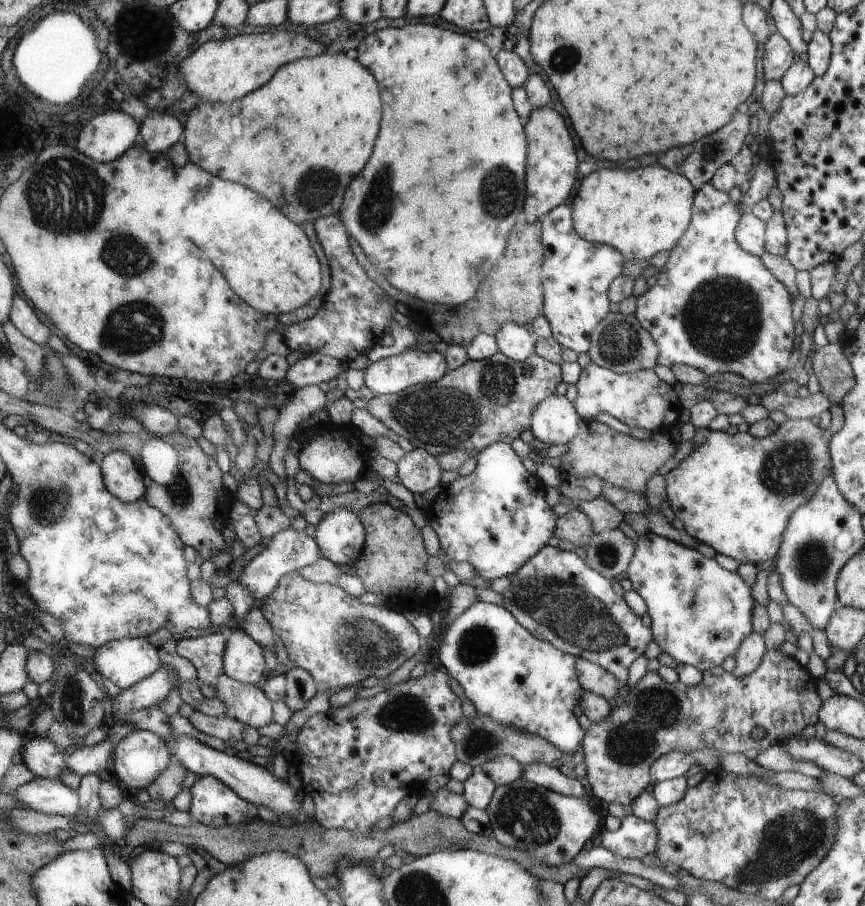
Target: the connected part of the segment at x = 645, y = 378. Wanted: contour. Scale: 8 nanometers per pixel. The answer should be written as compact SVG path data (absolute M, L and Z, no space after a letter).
M590 363L582 369L582 374L575 385L578 396L574 403L582 420L596 419L598 414L606 412L630 428L642 428L652 433L666 433L680 423L683 406L674 388L664 384L654 374L654 369L618 374L596 363Z

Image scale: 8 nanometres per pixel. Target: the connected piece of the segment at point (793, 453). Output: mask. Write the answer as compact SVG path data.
M788 419L778 426L776 432L763 439L750 433L730 435L726 431L711 430L697 449L663 476L667 502L692 538L714 548L716 554L730 556L740 564L750 563L758 567L762 562L778 556L784 530L787 530L792 514L810 502L822 480L834 471L829 443L822 438L822 434L824 430L821 427L806 419Z

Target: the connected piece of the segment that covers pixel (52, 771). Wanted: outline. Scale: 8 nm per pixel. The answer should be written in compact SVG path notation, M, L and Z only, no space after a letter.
M49 738L27 741L21 752L21 762L36 778L55 779L67 766L67 755L58 751L59 747Z

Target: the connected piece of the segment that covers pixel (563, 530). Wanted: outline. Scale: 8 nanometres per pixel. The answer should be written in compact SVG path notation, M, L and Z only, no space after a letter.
M574 508L560 517L555 534L559 540L572 542L574 546L587 547L591 536L596 532L592 530L588 512Z

